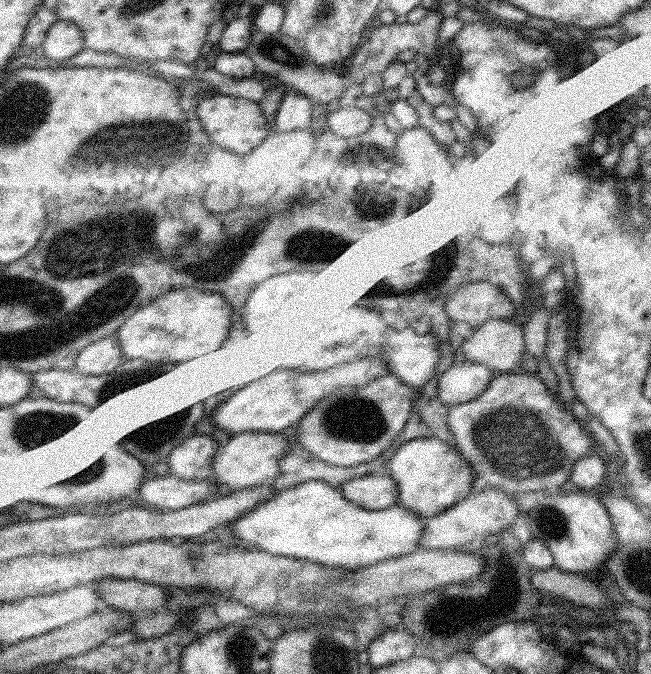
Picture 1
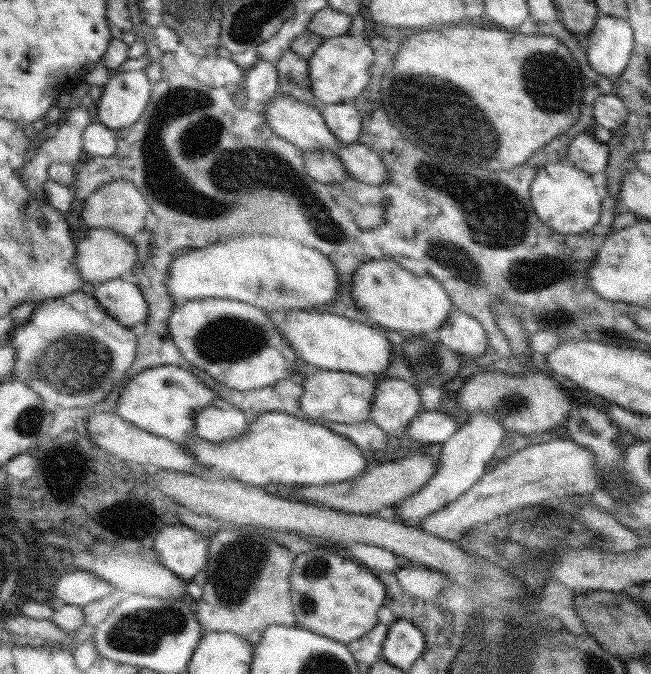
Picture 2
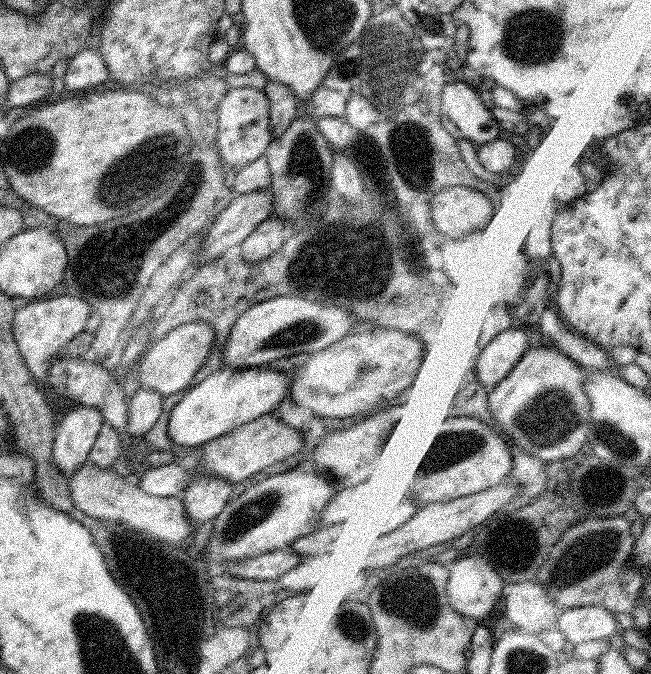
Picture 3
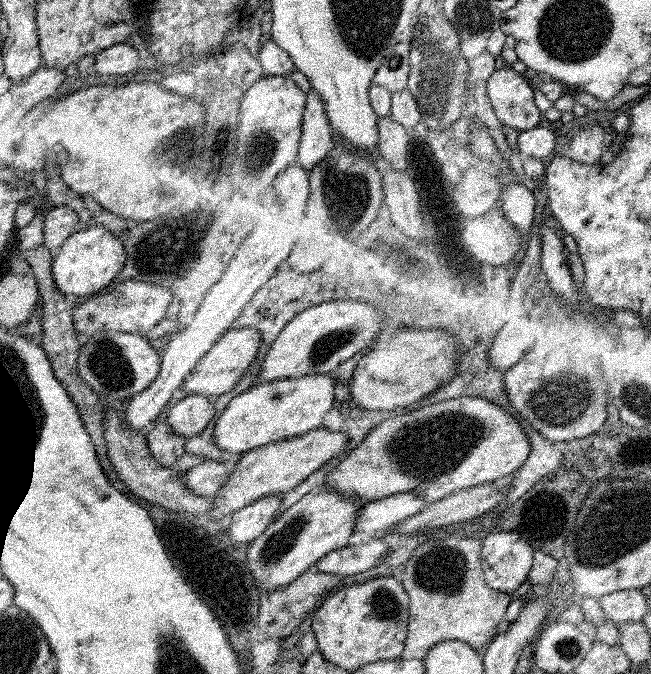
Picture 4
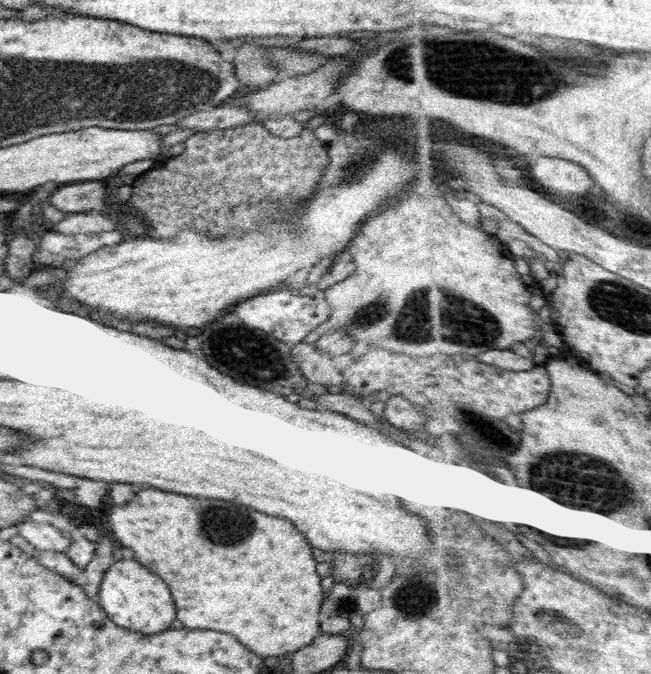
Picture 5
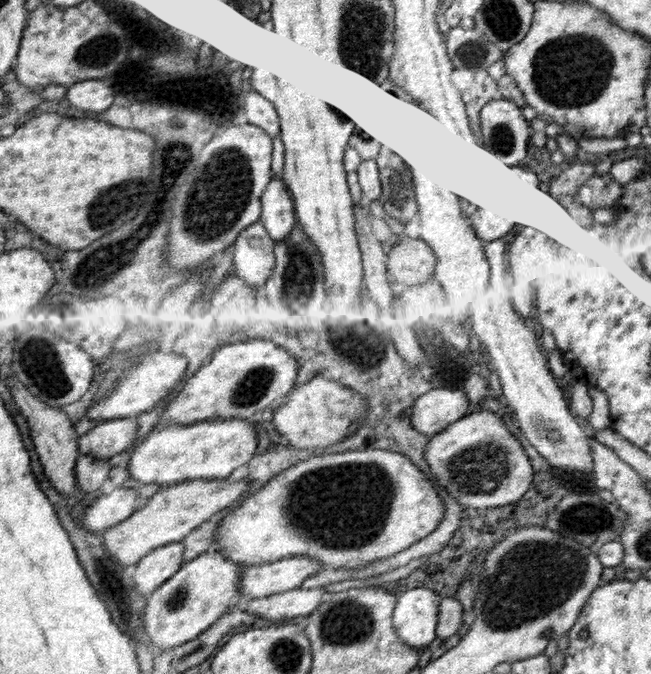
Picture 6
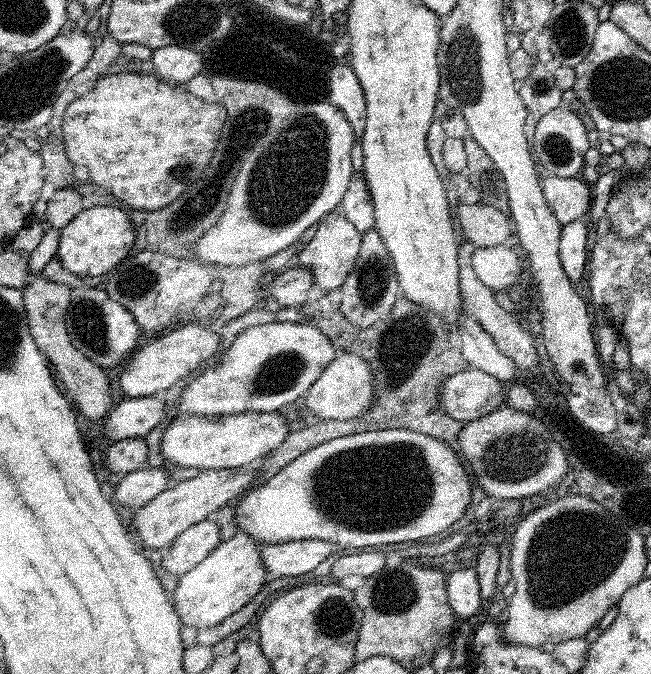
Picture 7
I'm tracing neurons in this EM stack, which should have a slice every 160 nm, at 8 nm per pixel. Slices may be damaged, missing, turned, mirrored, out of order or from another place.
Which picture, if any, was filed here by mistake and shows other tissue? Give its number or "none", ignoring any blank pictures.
5

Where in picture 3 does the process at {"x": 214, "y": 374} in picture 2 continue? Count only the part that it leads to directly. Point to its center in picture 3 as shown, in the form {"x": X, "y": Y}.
{"x": 368, "y": 367}

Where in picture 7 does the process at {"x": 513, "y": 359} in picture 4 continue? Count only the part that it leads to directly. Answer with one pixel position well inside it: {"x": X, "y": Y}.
{"x": 469, "y": 396}

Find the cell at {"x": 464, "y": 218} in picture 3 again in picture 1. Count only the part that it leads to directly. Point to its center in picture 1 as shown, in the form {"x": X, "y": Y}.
{"x": 476, "y": 303}

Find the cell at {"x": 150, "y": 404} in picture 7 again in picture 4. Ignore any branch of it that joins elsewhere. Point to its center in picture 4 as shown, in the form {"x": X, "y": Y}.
{"x": 191, "y": 416}

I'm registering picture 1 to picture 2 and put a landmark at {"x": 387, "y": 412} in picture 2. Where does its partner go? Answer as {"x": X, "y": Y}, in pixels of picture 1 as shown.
{"x": 181, "y": 478}

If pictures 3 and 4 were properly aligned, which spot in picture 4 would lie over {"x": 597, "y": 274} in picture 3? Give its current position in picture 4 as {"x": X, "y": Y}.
{"x": 613, "y": 245}

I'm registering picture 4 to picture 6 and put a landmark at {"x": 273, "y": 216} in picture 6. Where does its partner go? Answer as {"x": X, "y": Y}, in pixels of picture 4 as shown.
{"x": 309, "y": 168}

